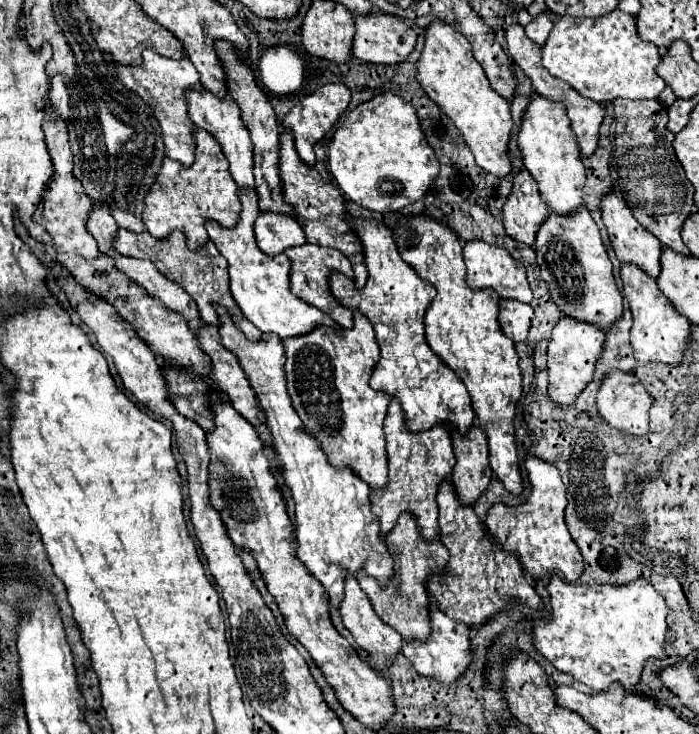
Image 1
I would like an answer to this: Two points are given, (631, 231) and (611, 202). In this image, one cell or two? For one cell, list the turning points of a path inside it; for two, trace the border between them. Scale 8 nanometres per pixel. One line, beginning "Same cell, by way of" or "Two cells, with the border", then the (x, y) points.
Same cell, by way of (619, 217)

